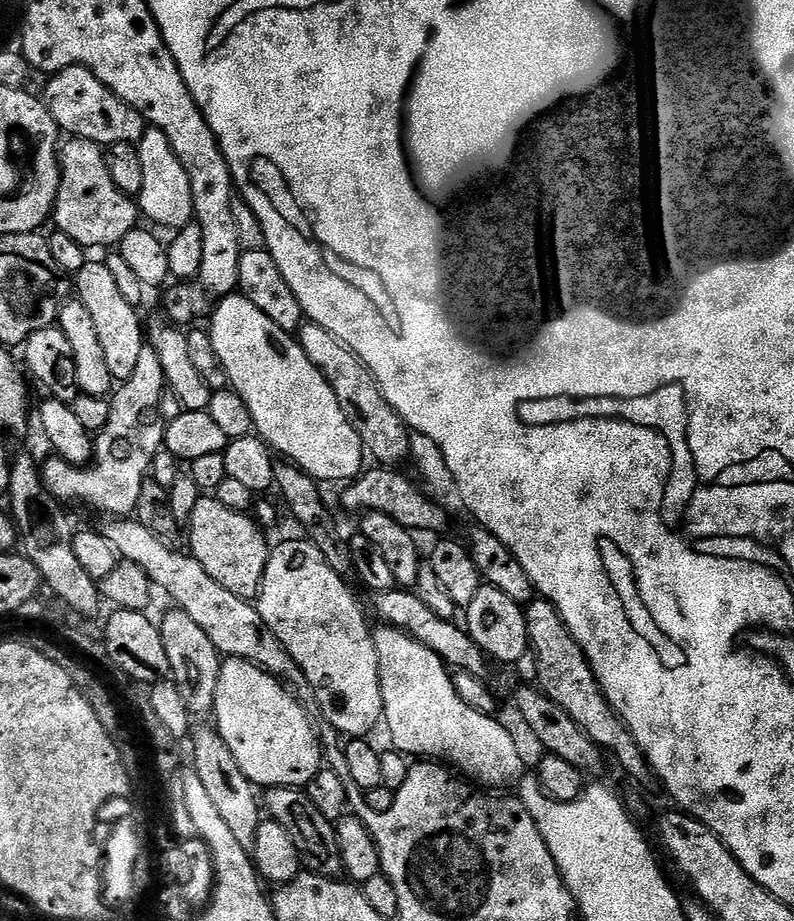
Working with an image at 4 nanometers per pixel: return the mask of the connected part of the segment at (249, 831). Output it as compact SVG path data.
M215 727L194 729L192 748L191 767L198 778L202 778L202 786L206 786L206 794L210 794L218 814L222 814L222 822L230 826L230 831L234 833L234 838L238 838L242 847L251 849L262 819L262 804L258 799L257 789L248 781L246 774L242 774L238 762L234 762L234 754L230 754L226 742Z

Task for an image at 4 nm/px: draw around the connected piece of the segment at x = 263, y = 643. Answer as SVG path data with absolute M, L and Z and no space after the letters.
M112 518L103 525L104 536L112 544L117 557L134 562L134 566L142 566L146 574L152 579L153 585L160 588L173 601L175 607L180 608L214 642L221 657L237 656L259 668L266 669L271 676L283 682L290 689L293 696L305 706L316 704L316 692L310 686L306 674L302 674L300 667L290 658L288 651L278 642L278 638L268 629L266 622L262 622L262 614L256 609L255 603L249 602L238 594L230 594L226 586L218 586L206 570L187 551L171 552L150 529L139 524L136 518Z

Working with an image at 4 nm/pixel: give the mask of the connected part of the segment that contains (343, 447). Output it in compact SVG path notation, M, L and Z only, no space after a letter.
M239 292L221 297L215 308L211 313L212 322L208 326L211 345L214 346L214 354L218 354L218 362L226 370L232 391L240 395L242 402L246 402L246 410L250 410L255 435L273 453L280 455L281 452L285 461L298 465L317 482L355 480L366 468L364 444L358 438L354 426L350 426L346 414L342 414L342 406L338 406L338 398L334 398L330 382L326 382L320 369L314 366L314 362L310 362L310 358L306 358L299 339L274 326L274 322L270 322L270 318L266 318L266 314L262 314L254 302Z

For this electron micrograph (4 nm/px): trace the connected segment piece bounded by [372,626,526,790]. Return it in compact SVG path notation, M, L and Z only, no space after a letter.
M377 627L372 641L374 650L378 650L383 723L386 728L388 724L392 744L398 751L416 756L412 758L443 762L488 790L507 789L504 788L507 784L515 785L525 775L524 760L515 738L499 724L496 716L482 714L458 698L453 673L442 657L398 628Z

